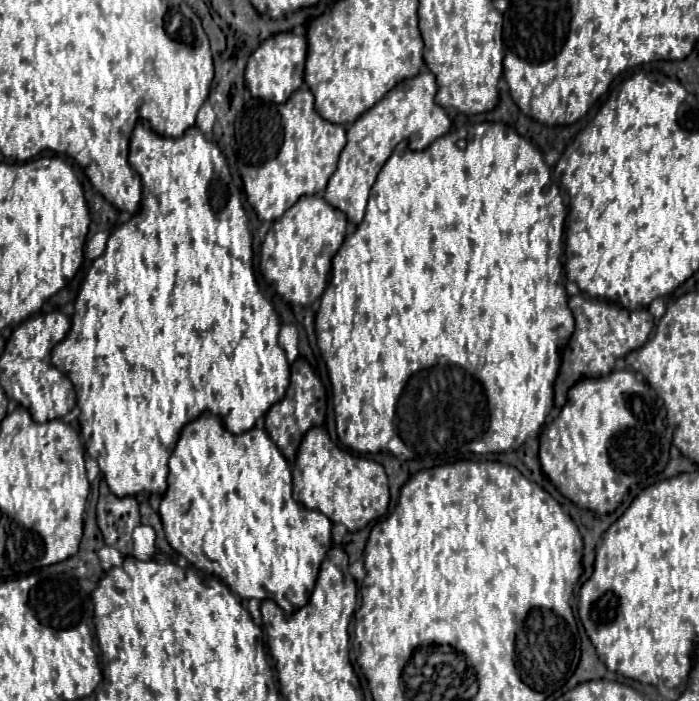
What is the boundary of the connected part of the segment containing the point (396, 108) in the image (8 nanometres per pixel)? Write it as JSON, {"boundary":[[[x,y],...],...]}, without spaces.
{"boundary":[[[420,72],[414,78],[408,78],[400,82],[394,90],[388,92],[384,100],[380,100],[374,108],[364,112],[348,130],[348,144],[344,146],[340,154],[340,162],[332,178],[328,180],[324,200],[328,204],[334,204],[334,208],[342,210],[348,220],[358,226],[362,222],[366,202],[370,188],[382,170],[382,164],[390,158],[392,150],[398,142],[408,140],[408,146],[414,150],[426,148],[426,144],[432,144],[438,140],[438,136],[446,136],[450,132],[450,118],[444,112],[442,106],[434,102],[438,92],[436,80],[432,72]]]}

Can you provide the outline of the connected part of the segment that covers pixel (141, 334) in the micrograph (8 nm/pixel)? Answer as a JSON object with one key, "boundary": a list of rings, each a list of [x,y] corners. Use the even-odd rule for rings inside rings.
{"boundary":[[[140,122],[132,132],[130,142],[130,164],[142,176],[142,206],[140,212],[126,224],[118,226],[108,238],[106,252],[92,262],[84,284],[76,298],[76,312],[72,316],[72,328],[68,336],[52,350],[52,360],[68,374],[74,384],[80,408],[80,428],[84,436],[86,454],[94,458],[108,482],[114,496],[138,496],[142,492],[150,496],[164,496],[168,488],[168,458],[174,452],[174,444],[186,424],[202,416],[206,410],[220,416],[224,428],[232,434],[248,432],[266,414],[270,404],[276,404],[286,394],[286,384],[290,384],[290,364],[284,350],[278,344],[280,320],[271,302],[264,300],[259,285],[254,278],[252,234],[248,230],[248,218],[242,204],[238,188],[232,184],[232,176],[226,160],[212,156],[214,144],[204,138],[204,134],[194,126],[182,138],[162,138]]]}

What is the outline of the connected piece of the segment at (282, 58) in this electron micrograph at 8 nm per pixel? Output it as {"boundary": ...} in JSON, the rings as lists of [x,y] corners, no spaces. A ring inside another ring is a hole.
{"boundary":[[[284,32],[262,42],[246,64],[246,86],[254,98],[284,104],[304,82],[306,68],[306,36]]]}

